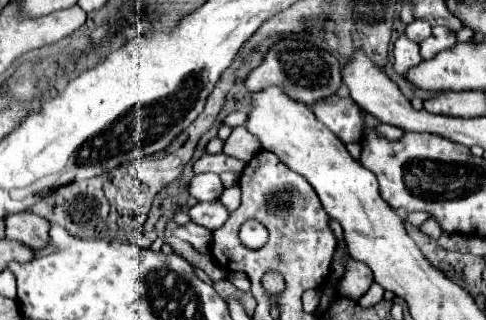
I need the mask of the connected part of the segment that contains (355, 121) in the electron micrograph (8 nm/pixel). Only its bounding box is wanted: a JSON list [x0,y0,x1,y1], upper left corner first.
[315,98,361,144]

